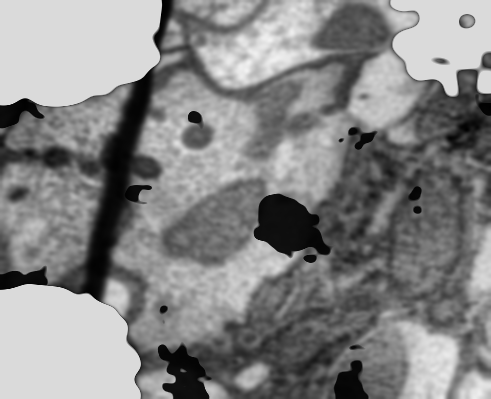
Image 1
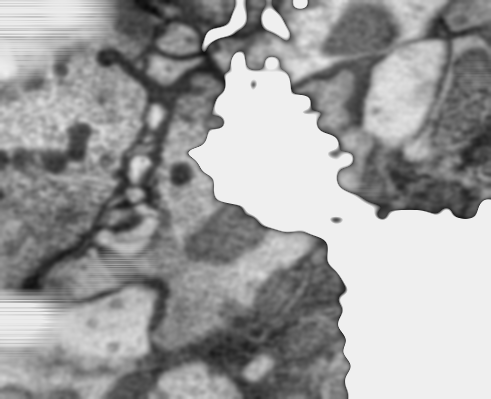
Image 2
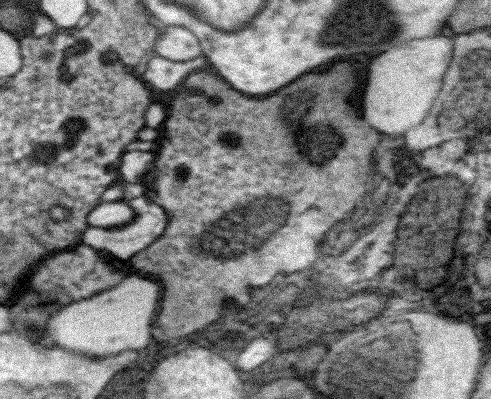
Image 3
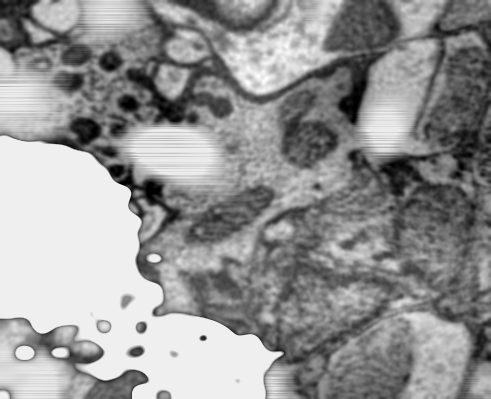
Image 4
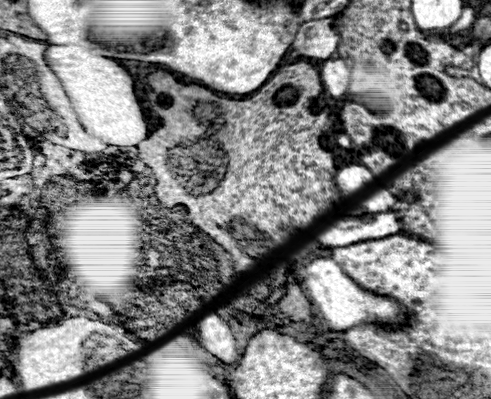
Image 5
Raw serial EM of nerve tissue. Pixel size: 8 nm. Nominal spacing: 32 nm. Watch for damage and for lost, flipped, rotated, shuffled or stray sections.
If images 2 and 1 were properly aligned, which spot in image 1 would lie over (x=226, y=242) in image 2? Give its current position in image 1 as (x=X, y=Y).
(x=210, y=239)

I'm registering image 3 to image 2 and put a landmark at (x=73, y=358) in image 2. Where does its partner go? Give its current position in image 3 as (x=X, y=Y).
(x=71, y=354)

